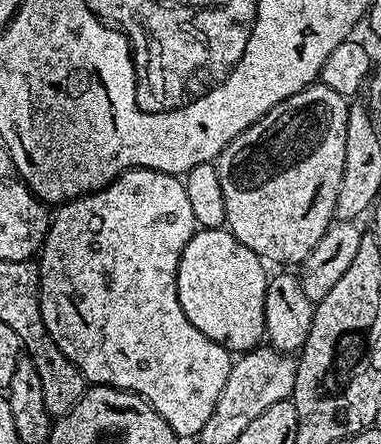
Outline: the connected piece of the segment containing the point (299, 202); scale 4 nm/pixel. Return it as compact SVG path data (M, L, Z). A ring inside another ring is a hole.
M312 83L281 103L271 105L260 121L241 131L241 135L234 137L220 151L217 168L221 195L225 195L226 228L259 257L268 262L280 261L283 267L298 266L307 258L309 251L317 247L321 235L325 235L327 228L333 224L343 171L347 168L345 143L348 108L348 102L337 91L322 83Z

